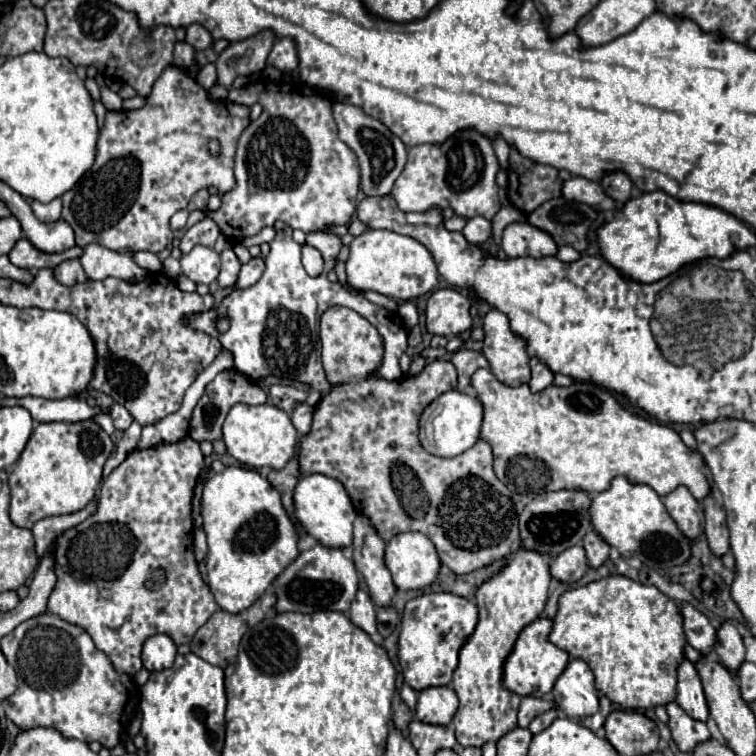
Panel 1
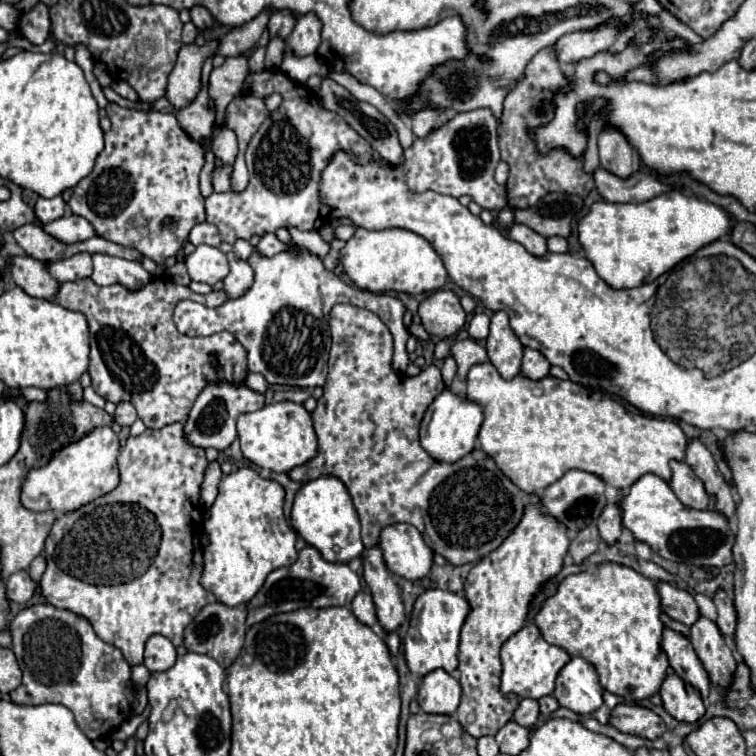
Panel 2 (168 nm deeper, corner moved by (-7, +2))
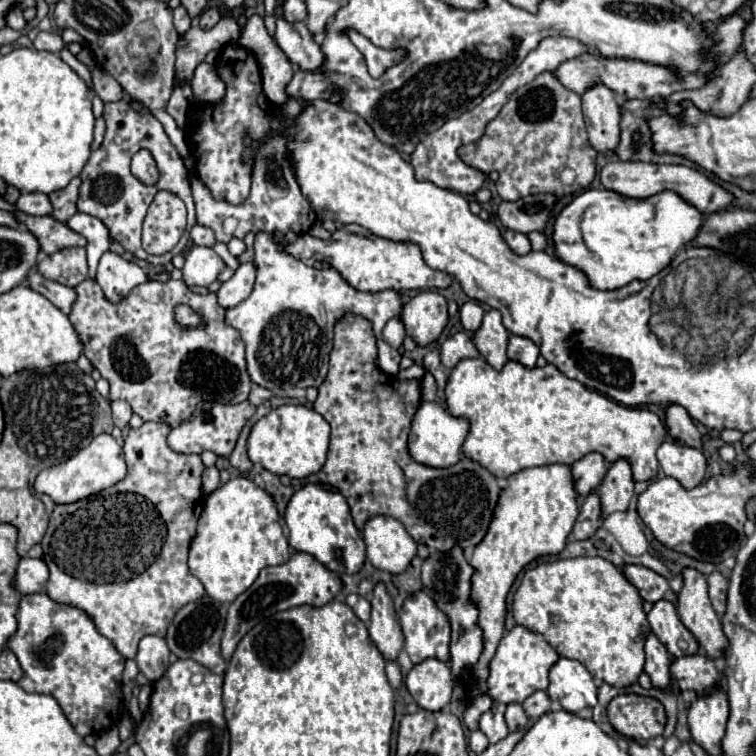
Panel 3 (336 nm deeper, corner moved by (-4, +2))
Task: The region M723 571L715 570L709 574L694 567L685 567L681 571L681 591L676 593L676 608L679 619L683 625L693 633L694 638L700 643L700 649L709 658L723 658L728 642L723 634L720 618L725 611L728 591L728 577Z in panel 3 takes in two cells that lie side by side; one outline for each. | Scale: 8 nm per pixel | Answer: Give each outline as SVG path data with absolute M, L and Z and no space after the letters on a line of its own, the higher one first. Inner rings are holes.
M685 567L681 571L682 586L681 591L676 593L676 608L679 619L683 625L693 633L694 638L700 643L700 649L709 658L723 658L725 647L728 642L723 634L720 618L721 616L713 610L713 604L708 596L708 583L706 574L694 569L694 567Z
M715 570L706 574L708 583L708 596L713 604L713 610L722 616L726 608L727 591L728 591L728 577L723 571Z

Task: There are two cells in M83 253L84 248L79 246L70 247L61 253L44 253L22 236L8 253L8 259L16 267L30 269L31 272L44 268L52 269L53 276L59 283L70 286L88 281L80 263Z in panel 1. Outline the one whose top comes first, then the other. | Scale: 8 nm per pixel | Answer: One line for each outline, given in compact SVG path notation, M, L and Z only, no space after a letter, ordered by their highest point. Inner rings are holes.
M22 236L22 239L19 239L8 253L8 259L16 267L37 272L38 269L54 269L63 261L82 257L83 253L84 248L79 246L70 247L61 253L44 253L32 245L25 236Z
M80 258L68 259L52 269L55 279L62 285L75 285L75 283L85 283L88 281L87 274L81 266Z

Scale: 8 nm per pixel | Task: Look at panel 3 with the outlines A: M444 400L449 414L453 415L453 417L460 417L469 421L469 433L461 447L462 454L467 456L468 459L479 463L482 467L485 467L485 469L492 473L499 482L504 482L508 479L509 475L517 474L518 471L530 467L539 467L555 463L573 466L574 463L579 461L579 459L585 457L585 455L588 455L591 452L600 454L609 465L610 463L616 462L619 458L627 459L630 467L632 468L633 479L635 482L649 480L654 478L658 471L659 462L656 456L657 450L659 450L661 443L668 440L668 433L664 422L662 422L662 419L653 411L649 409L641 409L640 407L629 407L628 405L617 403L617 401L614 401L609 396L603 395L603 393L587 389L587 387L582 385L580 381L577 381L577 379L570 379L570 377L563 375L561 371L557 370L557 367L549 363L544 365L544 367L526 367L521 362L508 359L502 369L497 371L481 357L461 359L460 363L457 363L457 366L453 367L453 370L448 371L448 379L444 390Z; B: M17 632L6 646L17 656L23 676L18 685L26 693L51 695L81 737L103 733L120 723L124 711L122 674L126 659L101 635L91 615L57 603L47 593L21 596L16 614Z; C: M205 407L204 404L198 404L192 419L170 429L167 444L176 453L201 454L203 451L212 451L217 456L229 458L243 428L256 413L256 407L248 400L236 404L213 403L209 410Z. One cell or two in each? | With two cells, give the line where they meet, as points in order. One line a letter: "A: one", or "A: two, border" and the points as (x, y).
A: one
B: one
C: one

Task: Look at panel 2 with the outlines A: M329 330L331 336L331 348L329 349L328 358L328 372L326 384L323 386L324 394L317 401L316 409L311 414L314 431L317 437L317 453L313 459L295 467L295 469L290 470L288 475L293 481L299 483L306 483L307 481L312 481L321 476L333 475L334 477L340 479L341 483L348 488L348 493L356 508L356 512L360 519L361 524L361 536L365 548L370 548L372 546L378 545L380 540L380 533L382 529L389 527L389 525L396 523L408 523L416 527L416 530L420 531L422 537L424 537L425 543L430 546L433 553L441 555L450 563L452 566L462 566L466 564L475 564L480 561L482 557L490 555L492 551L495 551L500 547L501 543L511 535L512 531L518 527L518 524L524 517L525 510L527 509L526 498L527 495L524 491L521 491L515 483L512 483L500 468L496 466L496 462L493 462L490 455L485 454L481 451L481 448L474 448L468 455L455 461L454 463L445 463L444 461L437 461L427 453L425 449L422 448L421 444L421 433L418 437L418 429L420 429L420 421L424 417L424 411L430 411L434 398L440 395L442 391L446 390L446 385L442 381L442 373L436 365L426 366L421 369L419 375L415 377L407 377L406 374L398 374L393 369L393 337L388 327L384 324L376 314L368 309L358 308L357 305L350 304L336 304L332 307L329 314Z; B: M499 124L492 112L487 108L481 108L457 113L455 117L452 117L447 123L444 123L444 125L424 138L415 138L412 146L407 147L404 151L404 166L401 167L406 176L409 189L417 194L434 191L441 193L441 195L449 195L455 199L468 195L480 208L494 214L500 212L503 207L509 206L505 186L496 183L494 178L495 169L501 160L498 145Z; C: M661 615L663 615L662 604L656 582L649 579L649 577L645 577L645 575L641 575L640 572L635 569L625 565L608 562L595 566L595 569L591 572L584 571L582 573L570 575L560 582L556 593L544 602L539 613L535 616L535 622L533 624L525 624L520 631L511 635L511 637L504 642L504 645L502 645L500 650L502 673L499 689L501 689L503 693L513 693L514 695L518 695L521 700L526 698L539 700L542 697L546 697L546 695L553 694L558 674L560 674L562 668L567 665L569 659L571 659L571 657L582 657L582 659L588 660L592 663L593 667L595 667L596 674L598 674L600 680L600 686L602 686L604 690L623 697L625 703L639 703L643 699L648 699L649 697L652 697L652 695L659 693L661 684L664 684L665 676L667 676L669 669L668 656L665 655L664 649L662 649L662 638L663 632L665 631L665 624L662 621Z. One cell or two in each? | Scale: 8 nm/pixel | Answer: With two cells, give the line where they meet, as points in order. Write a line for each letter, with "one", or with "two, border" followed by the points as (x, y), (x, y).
A: one
B: one
C: two, border (534, 623), (545, 640), (561, 646), (571, 656)

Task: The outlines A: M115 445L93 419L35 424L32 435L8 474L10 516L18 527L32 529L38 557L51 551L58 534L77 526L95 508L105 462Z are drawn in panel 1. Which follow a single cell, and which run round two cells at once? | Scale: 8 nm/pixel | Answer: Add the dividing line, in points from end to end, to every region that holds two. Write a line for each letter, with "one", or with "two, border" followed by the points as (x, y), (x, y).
A: two, border (94, 501), (91, 500), (83, 508), (73, 512), (44, 516), (32, 528)

